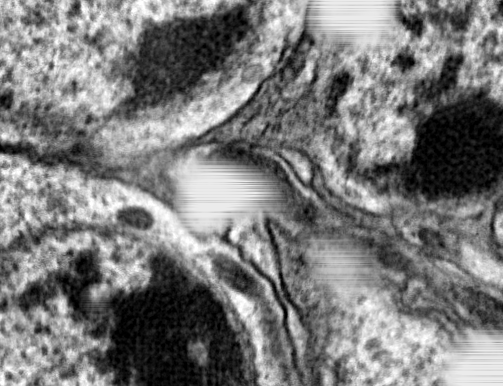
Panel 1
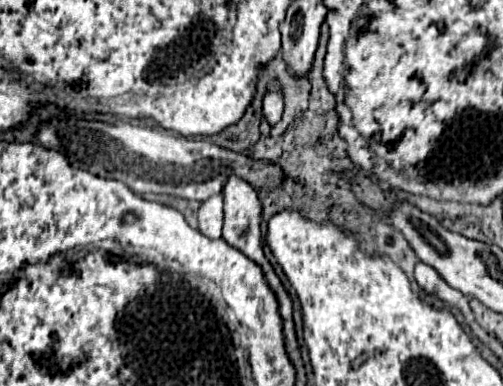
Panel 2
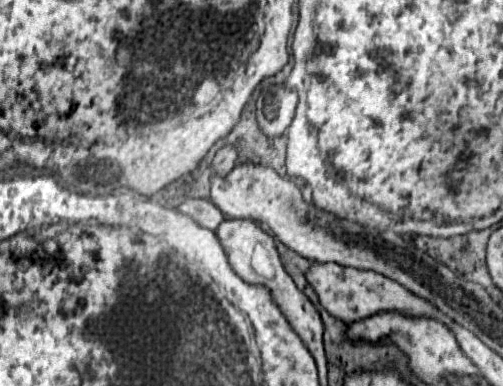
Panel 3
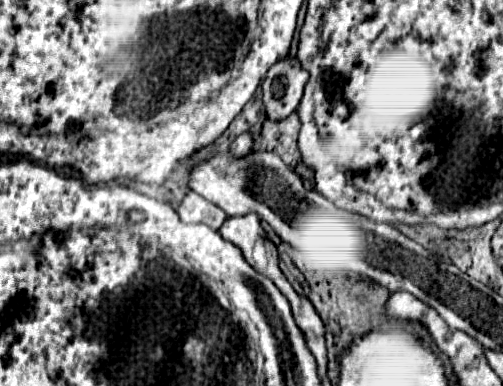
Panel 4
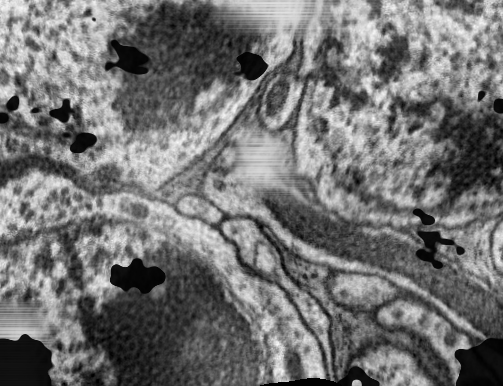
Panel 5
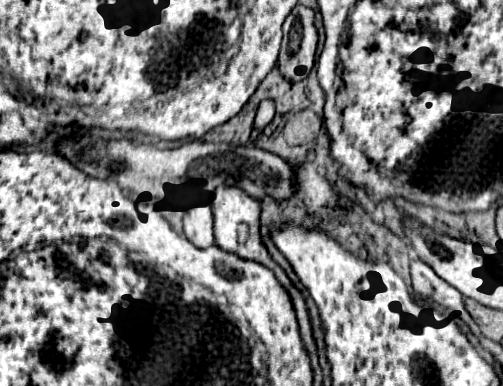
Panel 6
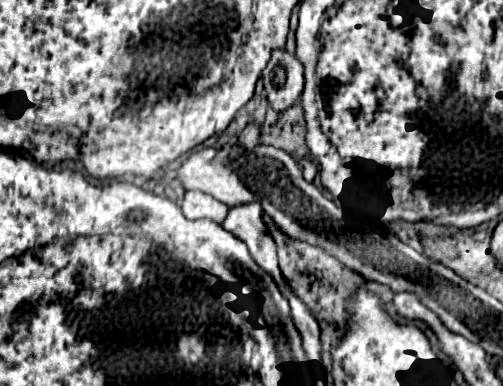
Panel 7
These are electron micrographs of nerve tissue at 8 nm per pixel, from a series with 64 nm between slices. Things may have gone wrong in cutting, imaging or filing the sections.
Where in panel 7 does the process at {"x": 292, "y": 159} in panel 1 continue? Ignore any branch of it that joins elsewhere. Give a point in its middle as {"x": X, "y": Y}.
{"x": 309, "y": 168}

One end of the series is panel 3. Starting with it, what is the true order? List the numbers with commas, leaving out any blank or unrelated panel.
3, 5, 4, 7, 1, 6, 2

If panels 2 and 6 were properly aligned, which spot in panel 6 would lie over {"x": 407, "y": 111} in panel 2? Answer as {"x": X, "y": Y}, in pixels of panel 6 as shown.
{"x": 403, "y": 115}

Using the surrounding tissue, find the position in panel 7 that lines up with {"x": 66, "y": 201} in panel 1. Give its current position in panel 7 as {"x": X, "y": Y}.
{"x": 68, "y": 211}

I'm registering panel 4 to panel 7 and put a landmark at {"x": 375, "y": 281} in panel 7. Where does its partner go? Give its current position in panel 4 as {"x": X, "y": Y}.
{"x": 377, "y": 279}

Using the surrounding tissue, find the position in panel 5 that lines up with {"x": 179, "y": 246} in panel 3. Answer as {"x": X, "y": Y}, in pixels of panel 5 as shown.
{"x": 181, "y": 237}

